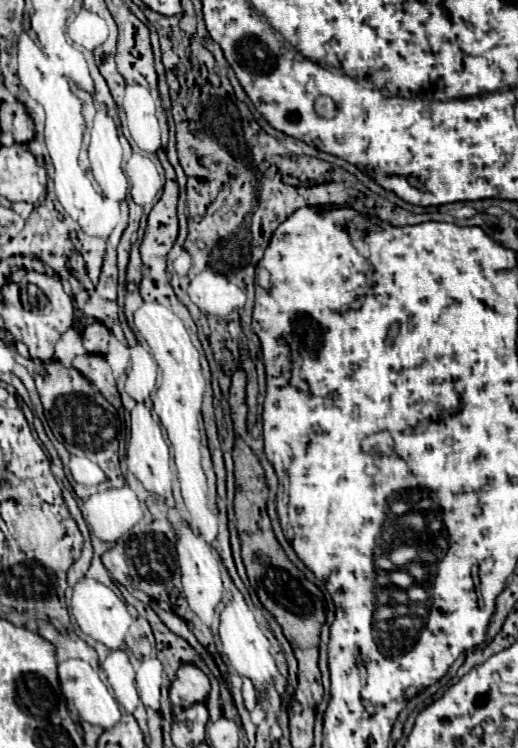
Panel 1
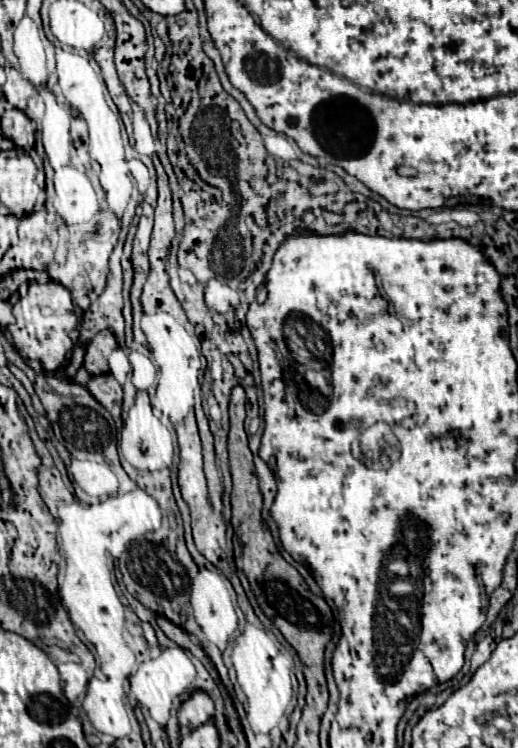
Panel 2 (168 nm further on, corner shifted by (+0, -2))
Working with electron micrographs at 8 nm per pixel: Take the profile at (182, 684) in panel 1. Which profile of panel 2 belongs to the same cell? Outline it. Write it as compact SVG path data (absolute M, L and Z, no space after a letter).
M194 692L178 710L178 720L184 730L196 730L204 722L212 722L214 704L206 692Z

